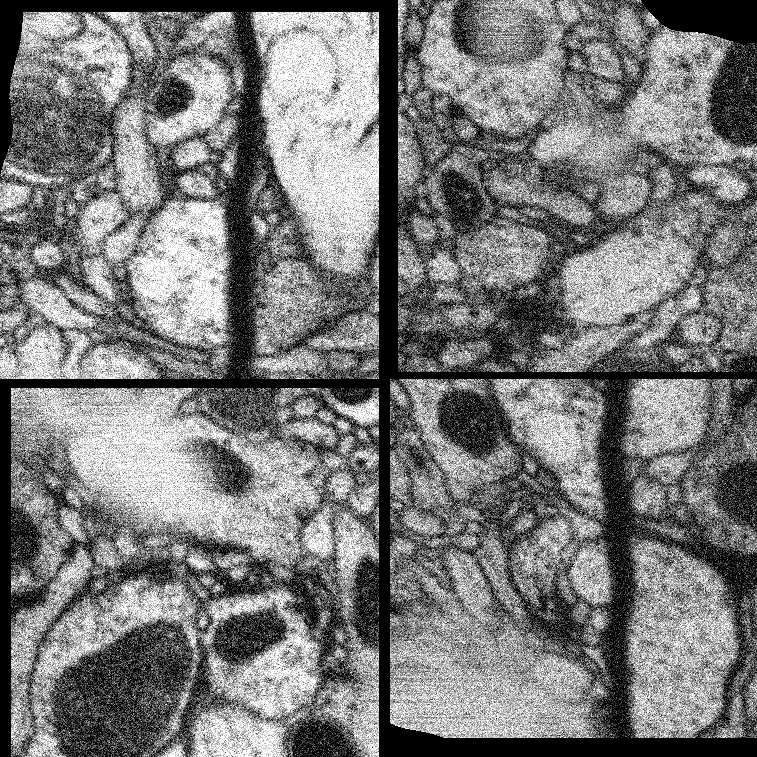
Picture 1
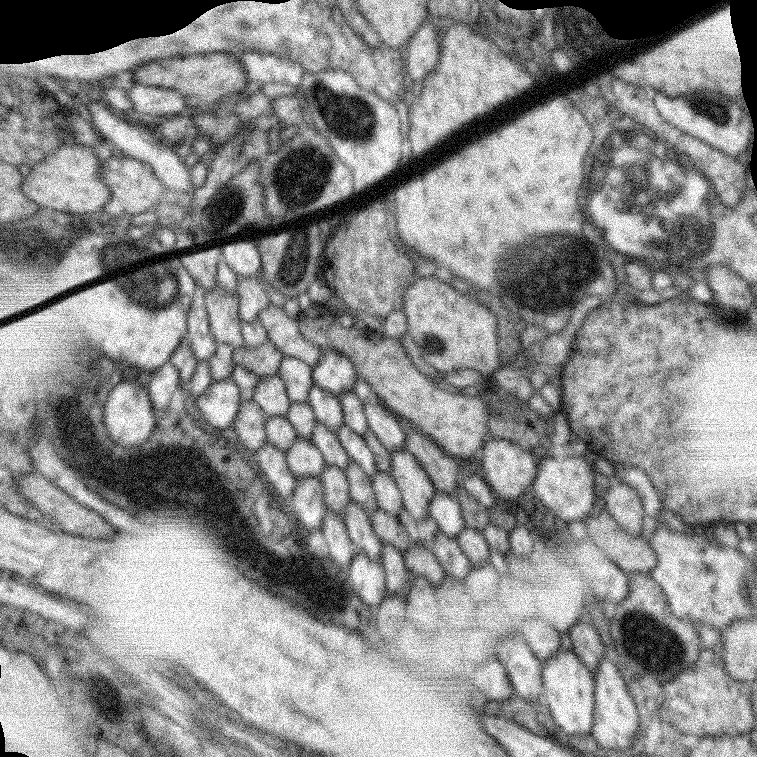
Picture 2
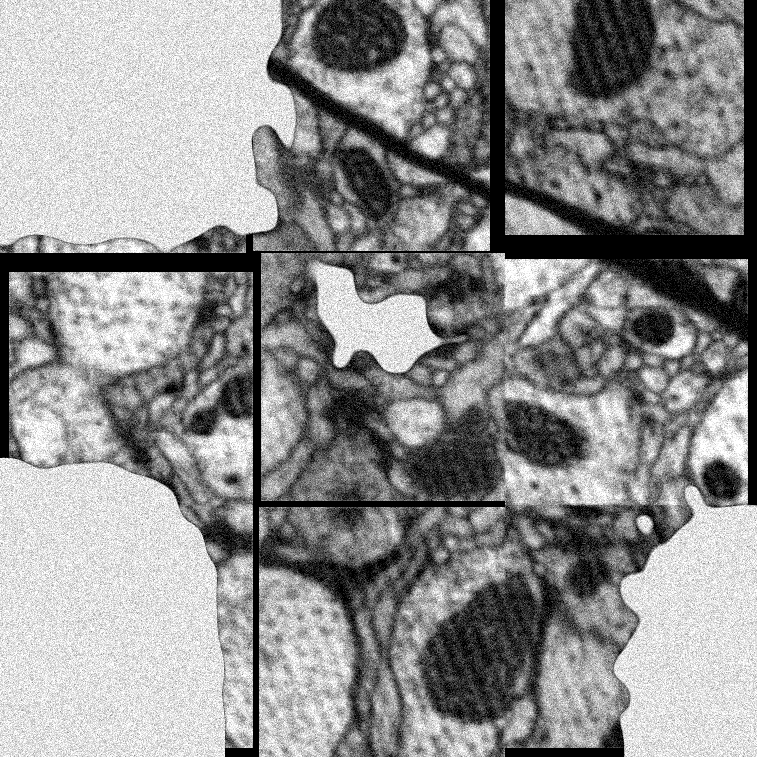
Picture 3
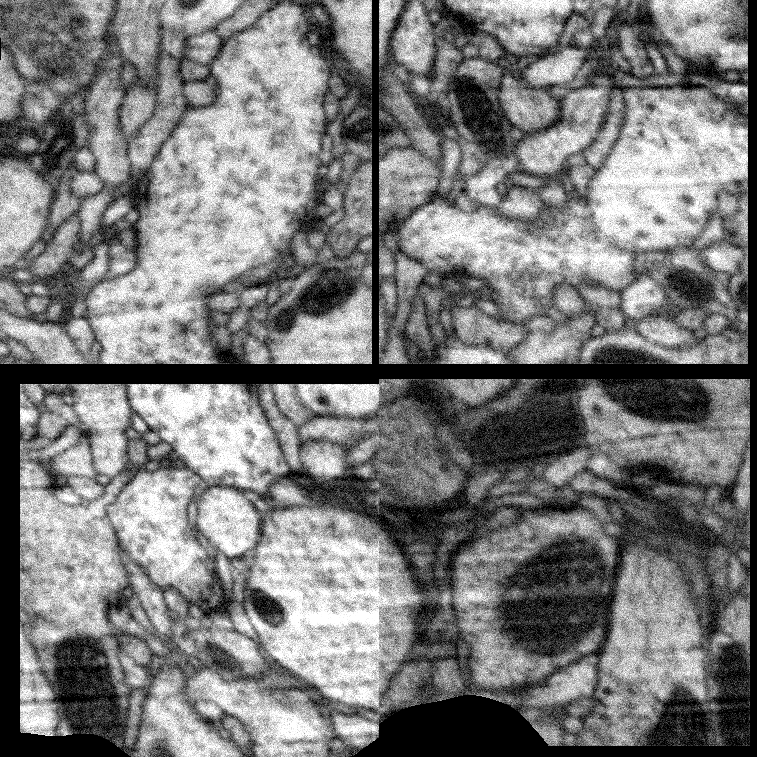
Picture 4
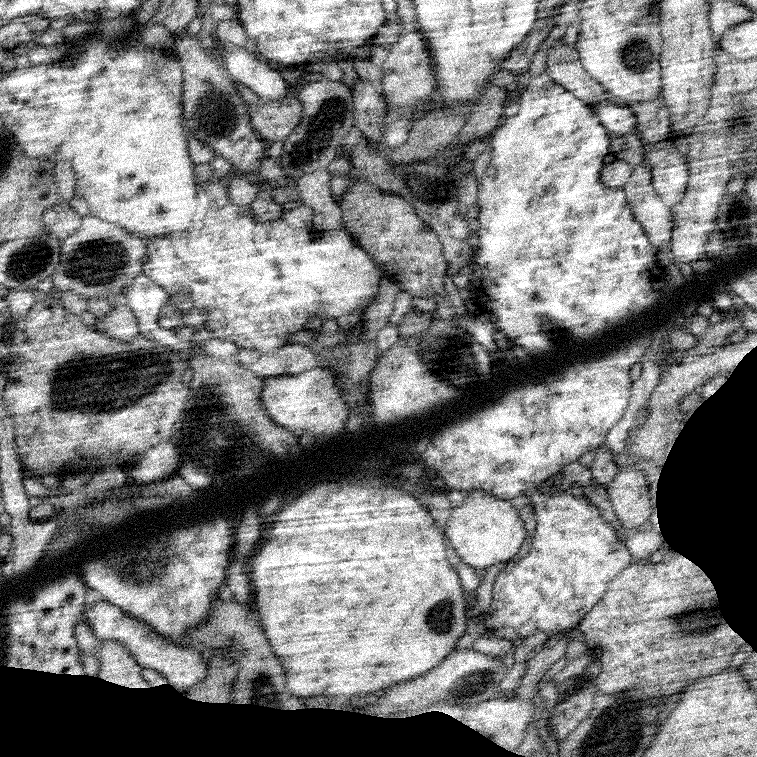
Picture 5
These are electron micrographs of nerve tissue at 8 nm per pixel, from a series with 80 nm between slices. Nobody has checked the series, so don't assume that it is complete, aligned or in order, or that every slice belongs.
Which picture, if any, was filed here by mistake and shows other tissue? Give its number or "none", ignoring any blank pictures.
2

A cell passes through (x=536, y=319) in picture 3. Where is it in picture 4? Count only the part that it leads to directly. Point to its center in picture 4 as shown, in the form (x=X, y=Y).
(x=642, y=299)

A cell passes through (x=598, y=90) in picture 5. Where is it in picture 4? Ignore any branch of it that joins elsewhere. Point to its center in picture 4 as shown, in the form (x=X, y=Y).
(x=247, y=15)

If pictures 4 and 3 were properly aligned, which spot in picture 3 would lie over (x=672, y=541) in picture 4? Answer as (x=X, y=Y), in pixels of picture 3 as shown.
(x=590, y=573)

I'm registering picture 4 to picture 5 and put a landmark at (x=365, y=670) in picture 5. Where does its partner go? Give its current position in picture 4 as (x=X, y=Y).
(x=339, y=680)

